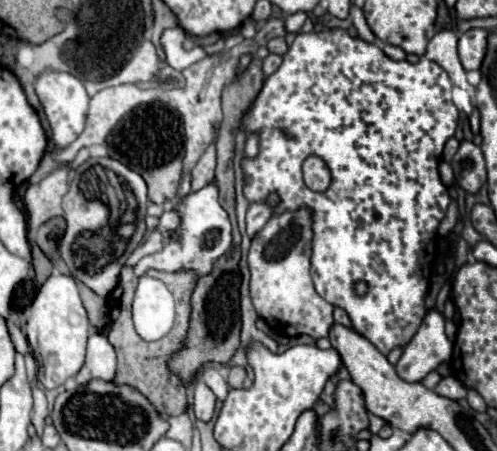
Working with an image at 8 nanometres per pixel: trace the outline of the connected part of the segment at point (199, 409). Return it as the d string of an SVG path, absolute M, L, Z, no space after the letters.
M198 379L194 389L194 417L208 423L214 415L214 407L216 407L214 393L202 383L202 379Z

